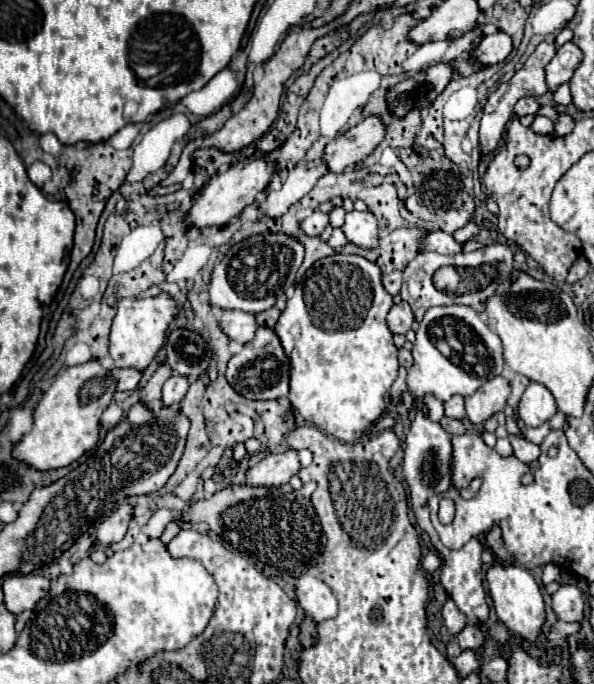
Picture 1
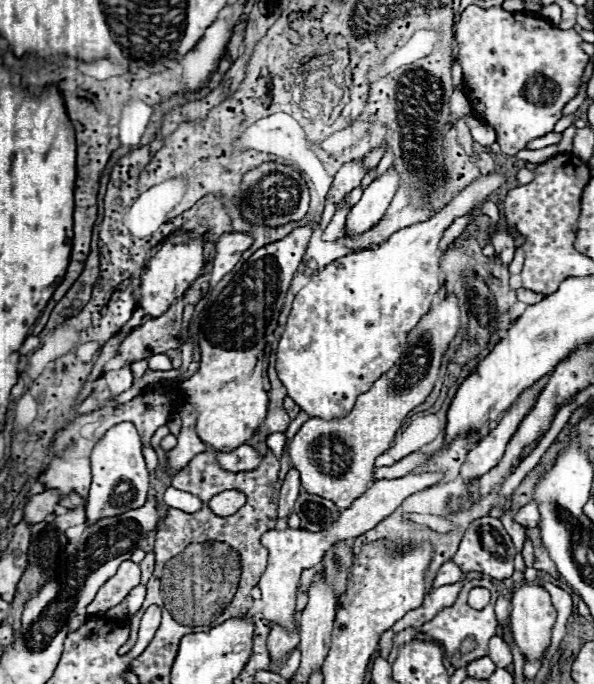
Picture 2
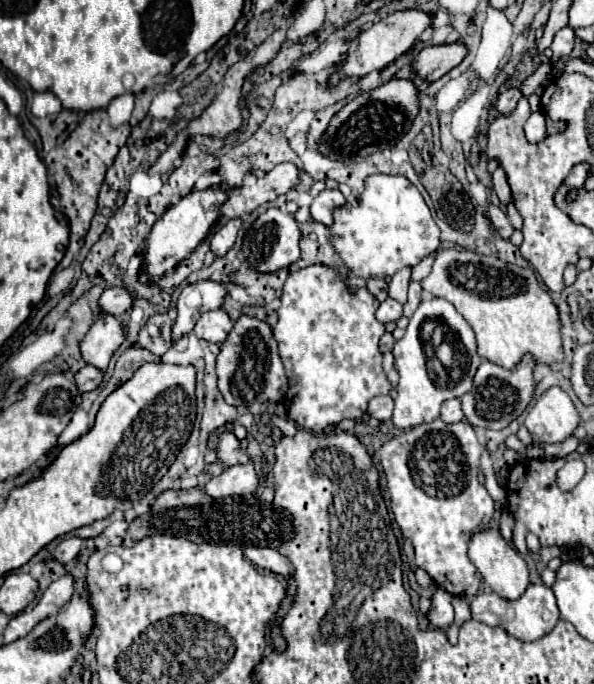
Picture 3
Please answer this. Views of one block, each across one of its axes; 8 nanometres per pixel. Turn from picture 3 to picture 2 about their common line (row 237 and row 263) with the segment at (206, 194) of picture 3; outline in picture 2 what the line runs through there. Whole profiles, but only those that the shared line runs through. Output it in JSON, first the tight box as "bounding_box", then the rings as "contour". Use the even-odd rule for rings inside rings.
{"bounding_box":[138,232,206,318],"contour":[[[184,232],[164,242],[164,246],[150,258],[144,274],[140,276],[142,284],[138,290],[138,306],[144,308],[148,316],[158,318],[162,312],[170,308],[170,304],[176,304],[184,296],[184,292],[192,286],[196,278],[202,276],[202,268],[206,264],[204,244],[206,238],[202,234]]]}

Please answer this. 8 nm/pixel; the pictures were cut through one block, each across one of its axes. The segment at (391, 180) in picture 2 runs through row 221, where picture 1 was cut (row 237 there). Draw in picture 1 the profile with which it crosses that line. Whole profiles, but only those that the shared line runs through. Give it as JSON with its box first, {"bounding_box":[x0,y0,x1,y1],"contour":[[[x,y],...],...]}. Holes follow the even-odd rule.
{"bounding_box":[342,212,378,248],"contour":[[[348,212],[342,232],[346,234],[348,242],[360,248],[378,248],[378,220],[372,212]]]}

